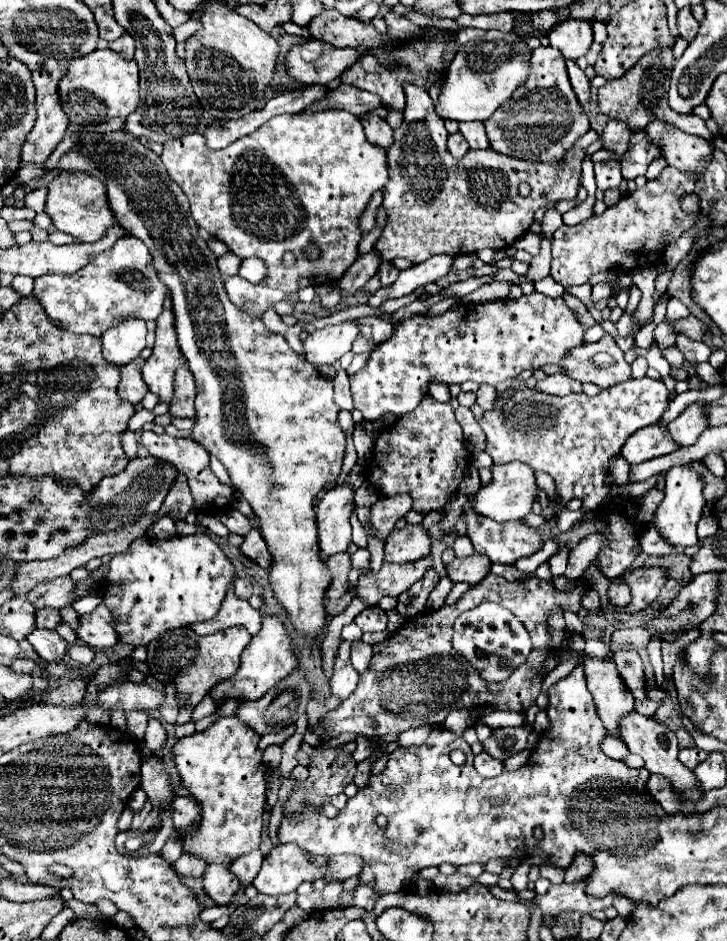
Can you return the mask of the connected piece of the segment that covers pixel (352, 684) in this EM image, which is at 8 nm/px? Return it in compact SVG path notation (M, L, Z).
M350 642L340 644L340 650L334 660L334 676L330 680L332 694L334 694L334 698L340 698L340 700L344 700L346 696L350 696L356 690L358 676L360 676L348 660L348 646L352 646L352 644Z

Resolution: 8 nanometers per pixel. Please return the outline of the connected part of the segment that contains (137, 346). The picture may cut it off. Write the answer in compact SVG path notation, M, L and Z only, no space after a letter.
M126 320L110 328L102 336L102 356L112 366L126 366L146 348L146 324L142 320Z

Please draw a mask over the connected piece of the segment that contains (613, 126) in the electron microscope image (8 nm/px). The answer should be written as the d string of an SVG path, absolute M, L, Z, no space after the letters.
M610 120L606 124L602 132L602 144L606 150L622 156L628 150L628 140L630 140L630 132L628 128L624 128L624 124L620 124L620 120Z

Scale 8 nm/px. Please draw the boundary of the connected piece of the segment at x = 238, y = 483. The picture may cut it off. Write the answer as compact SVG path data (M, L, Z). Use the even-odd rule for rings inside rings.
M126 130L116 132L76 132L78 154L90 158L104 174L108 206L116 222L134 238L142 240L156 268L160 282L166 284L172 300L174 328L182 356L188 360L196 380L196 426L192 438L214 454L228 470L232 486L252 506L262 538L272 556L268 582L276 600L286 610L288 620L304 638L322 634L326 622L324 592L332 580L318 548L318 528L314 498L332 480L338 480L346 434L338 424L338 404L332 398L332 382L318 374L312 364L304 364L284 336L270 332L260 318L238 310L224 290L216 256L206 240L198 236L198 226L190 214L188 198L182 188L170 180L160 156L144 146Z

